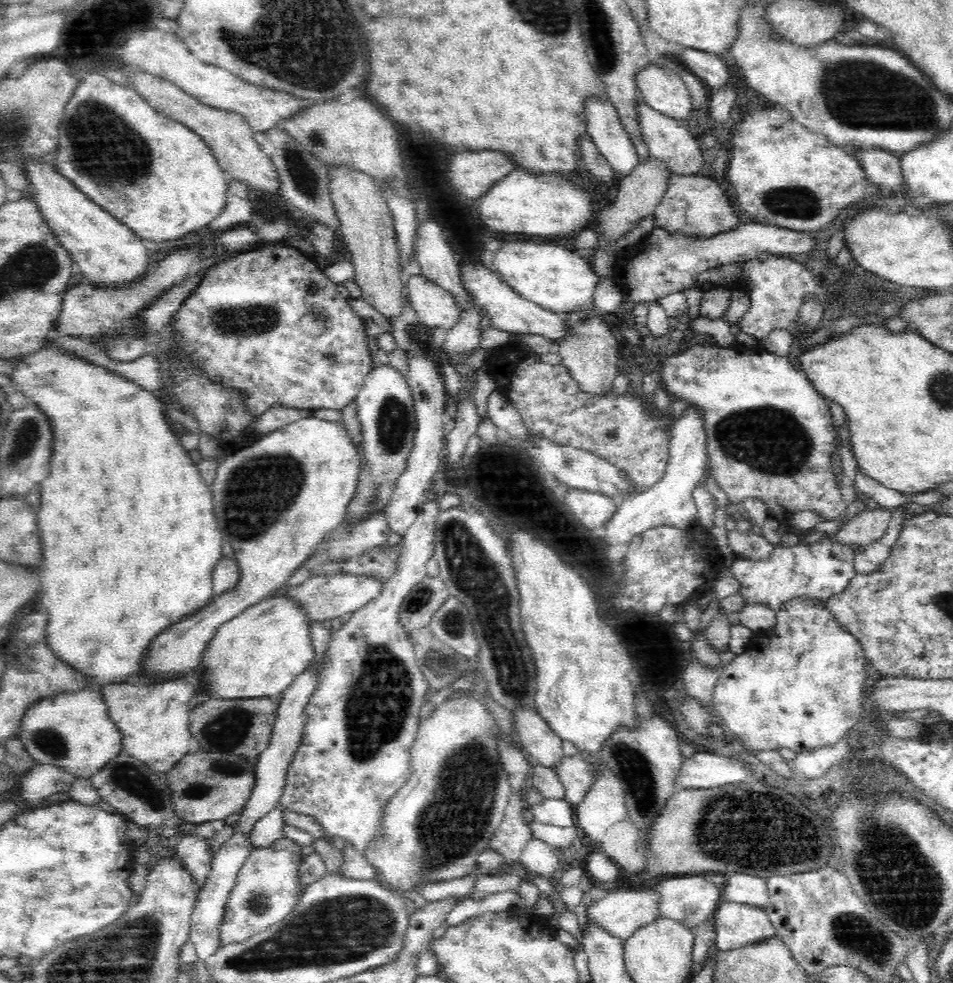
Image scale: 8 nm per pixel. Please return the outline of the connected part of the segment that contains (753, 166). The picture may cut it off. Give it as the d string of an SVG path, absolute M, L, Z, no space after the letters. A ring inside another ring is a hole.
M764 105L753 114L743 114L732 128L732 150L722 165L728 182L734 186L740 208L752 222L814 234L833 222L842 208L864 198L869 182L851 151L832 144L823 134L808 131L782 106Z

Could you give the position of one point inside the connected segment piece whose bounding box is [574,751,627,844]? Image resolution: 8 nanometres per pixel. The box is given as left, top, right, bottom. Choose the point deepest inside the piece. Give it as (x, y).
(604, 805)

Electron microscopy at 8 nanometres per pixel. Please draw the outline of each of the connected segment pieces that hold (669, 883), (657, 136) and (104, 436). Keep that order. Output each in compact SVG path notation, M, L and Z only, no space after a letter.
M687 875L687 876L671 876L662 879L656 883L645 885L640 889L654 891L658 893L658 914L656 918L670 918L686 926L693 928L694 926L704 926L706 920L711 920L715 910L718 908L720 899L720 890L714 885L712 878L708 876Z
M640 93L637 94L636 101L638 101L638 106L636 106L638 123L640 123L644 141L649 148L649 156L663 160L665 166L674 174L696 175L697 172L700 172L704 166L704 158L702 157L704 150L694 134L688 128L682 128L678 119L664 116L661 112L650 108L643 101Z
M42 347L15 365L10 375L9 390L16 389L30 398L48 418L53 432L53 454L49 460L50 474L38 489L40 504L36 509L37 528L41 538L43 560L40 564L42 596L40 604L46 608L47 628L43 643L54 653L55 658L70 663L70 667L84 673L88 686L100 690L108 683L136 683L142 680L141 656L145 655L151 640L166 628L178 624L186 616L202 610L213 598L212 575L215 564L222 558L221 530L218 529L214 513L211 486L202 479L196 463L182 447L179 436L170 429L166 405L151 391L138 386L117 372L90 363L62 347Z

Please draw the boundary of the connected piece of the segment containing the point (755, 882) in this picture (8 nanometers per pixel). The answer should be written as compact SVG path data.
M738 873L726 876L723 898L738 904L765 908L769 901L767 879Z

